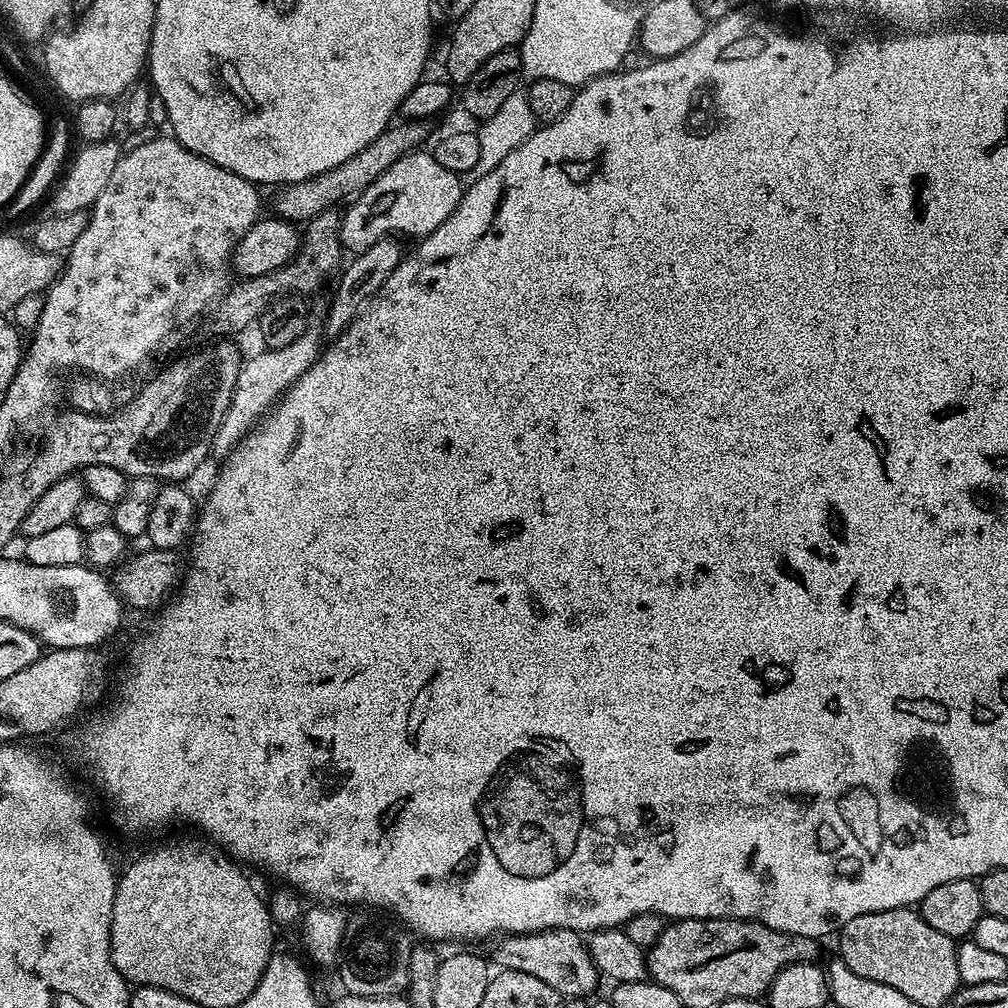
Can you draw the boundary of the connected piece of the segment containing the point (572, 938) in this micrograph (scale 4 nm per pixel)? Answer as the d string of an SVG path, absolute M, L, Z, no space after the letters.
M547 928L545 932L504 934L493 944L496 945L492 948L490 960L497 969L505 972L518 970L522 974L531 974L541 982L546 982L546 986L551 986L562 998L591 997L596 983L601 983L602 977L590 958L585 937L569 928Z

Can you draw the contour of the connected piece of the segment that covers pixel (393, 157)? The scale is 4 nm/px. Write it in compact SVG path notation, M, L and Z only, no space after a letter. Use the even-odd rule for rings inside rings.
M410 120L407 122L396 122L389 127L387 132L378 134L366 150L354 154L346 162L329 172L318 174L309 180L303 180L297 184L290 184L279 189L280 197L276 200L275 215L279 219L289 222L311 221L312 217L320 212L327 212L337 207L339 200L347 201L360 195L364 189L373 184L394 162L398 162L403 156L410 152L417 151L420 144L428 136L429 125L422 120ZM348 196L348 197L347 197Z

